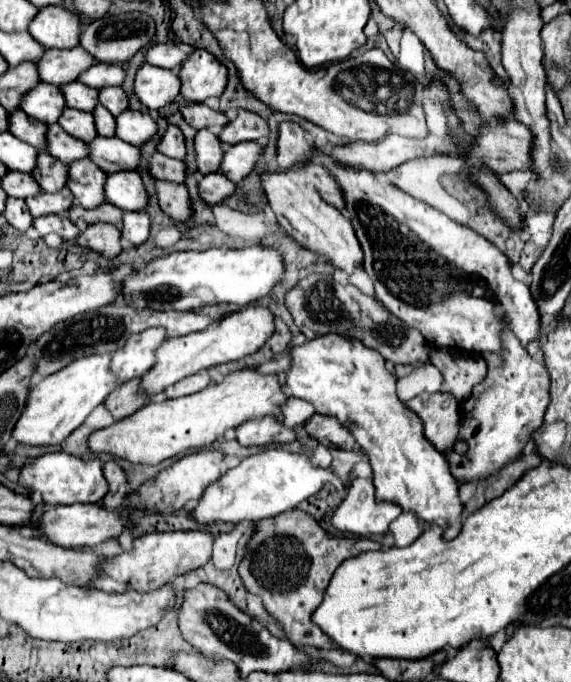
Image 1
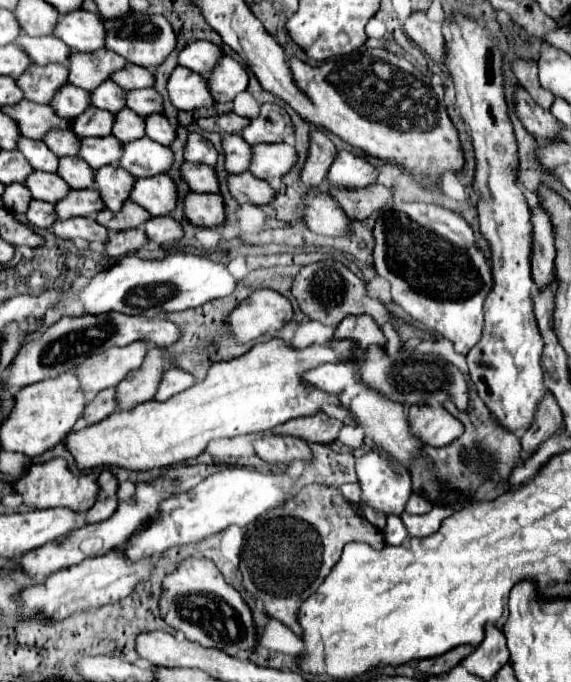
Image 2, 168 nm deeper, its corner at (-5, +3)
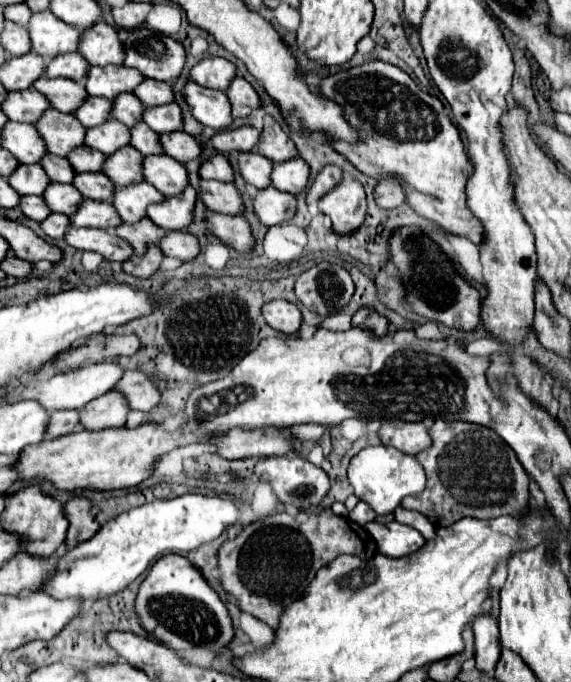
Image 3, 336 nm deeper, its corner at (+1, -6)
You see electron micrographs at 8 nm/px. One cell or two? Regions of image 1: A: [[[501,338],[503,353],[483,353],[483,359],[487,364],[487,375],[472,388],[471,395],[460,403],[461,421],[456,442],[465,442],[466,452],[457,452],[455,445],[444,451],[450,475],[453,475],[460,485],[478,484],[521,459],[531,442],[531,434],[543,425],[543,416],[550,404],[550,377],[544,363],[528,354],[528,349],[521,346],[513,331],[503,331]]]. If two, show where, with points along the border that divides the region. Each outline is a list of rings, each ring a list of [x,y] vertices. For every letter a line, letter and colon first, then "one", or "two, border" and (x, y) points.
A: one

